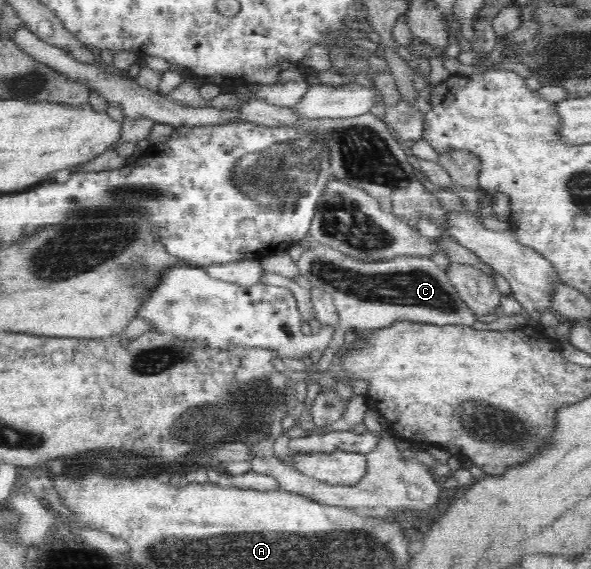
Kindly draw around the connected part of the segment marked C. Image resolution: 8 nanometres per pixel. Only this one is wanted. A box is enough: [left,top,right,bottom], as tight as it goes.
[297,244,475,371]

